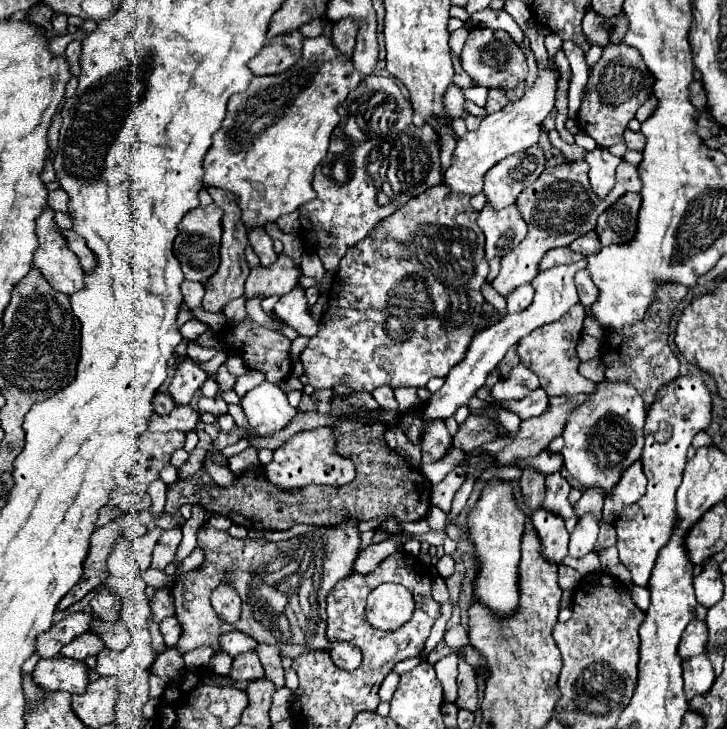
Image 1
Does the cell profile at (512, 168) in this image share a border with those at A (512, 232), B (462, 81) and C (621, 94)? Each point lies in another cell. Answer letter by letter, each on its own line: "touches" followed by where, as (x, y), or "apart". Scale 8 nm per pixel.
A: touches (502, 208)
B: apart
C: apart

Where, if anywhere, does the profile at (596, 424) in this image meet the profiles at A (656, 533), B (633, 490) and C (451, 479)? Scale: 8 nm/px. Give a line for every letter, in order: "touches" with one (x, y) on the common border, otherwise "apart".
A: touches (643, 433)
B: touches (621, 475)
C: apart

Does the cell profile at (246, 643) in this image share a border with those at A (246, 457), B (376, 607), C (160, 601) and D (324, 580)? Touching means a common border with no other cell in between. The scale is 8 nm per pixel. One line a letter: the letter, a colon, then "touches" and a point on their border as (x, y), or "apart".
A: apart
B: apart
C: apart
D: touches (238, 631)

